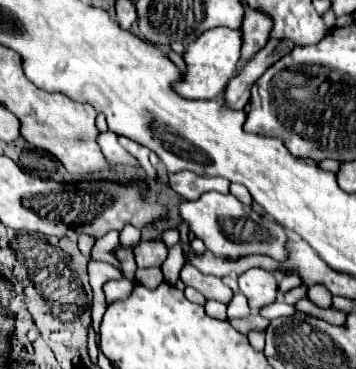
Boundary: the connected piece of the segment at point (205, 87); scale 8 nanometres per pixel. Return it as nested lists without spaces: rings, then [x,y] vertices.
[[[216,27],[204,31],[194,43],[186,47],[184,61],[188,69],[184,71],[184,83],[176,83],[176,89],[186,99],[216,99],[224,93],[228,81],[236,75],[236,63],[242,49],[242,29]]]

